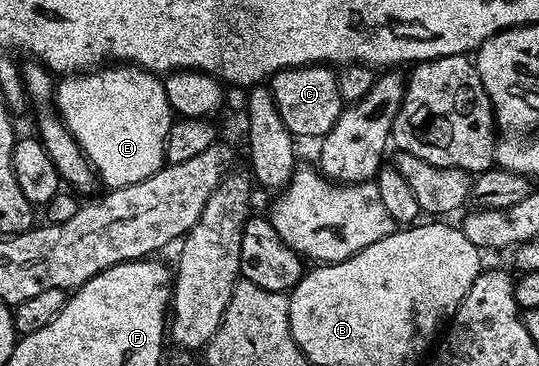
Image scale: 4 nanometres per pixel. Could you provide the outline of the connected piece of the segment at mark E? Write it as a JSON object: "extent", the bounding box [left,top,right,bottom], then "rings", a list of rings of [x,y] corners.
{"extent":[57,63,173,190],"rings":[[[115,63],[110,67],[99,67],[94,71],[67,75],[58,82],[57,105],[58,101],[58,112],[66,123],[67,130],[77,139],[98,180],[102,184],[104,181],[108,190],[141,183],[141,179],[149,179],[149,175],[163,168],[163,148],[173,124],[173,114],[163,90],[163,82],[156,74],[148,73],[138,65]]]}

